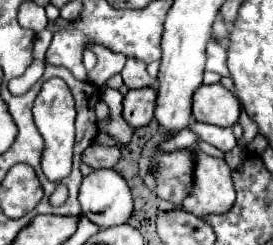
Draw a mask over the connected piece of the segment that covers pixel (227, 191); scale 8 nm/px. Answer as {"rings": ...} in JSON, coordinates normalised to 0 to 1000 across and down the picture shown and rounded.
{"rings":[[[700,612],[714,645],[707,767],[670,816],[670,857],[714,882],[817,873],[861,824],[846,686],[817,645],[766,637],[736,612]]]}

